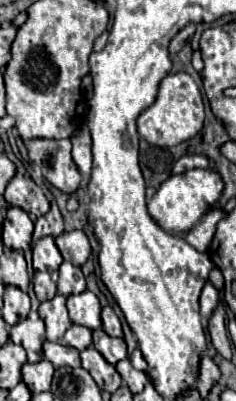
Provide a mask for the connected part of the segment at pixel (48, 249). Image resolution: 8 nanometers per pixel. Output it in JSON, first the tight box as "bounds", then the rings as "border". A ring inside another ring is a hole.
{"bounds":[32,237,64,273],"border":[[[54,237],[40,239],[32,249],[32,259],[34,259],[34,269],[46,271],[46,273],[56,273],[60,263],[64,261],[56,243],[54,243]]]}

